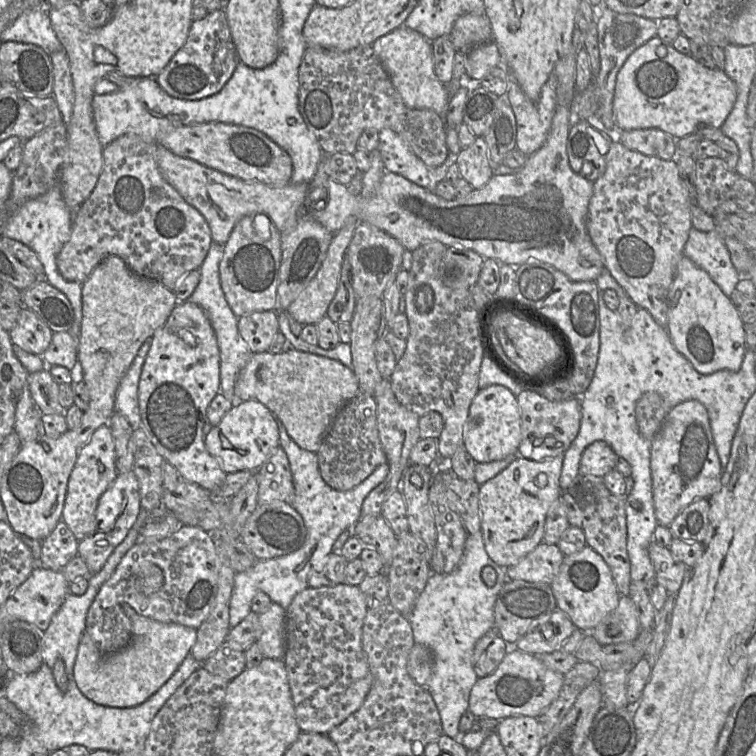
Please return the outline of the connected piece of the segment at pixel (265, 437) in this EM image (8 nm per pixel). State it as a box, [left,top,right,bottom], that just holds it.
[204,401,280,474]

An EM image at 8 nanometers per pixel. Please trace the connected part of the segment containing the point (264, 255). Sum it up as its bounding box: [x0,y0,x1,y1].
[219,214,281,316]

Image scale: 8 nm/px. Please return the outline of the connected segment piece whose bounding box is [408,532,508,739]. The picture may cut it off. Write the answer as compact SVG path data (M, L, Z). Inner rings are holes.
M482 532L469 534L462 559L458 567L449 574L432 572L426 587L419 596L411 614L408 616L415 643L430 648L434 653L434 666L426 684L440 714L442 730L445 735L454 739L459 734L459 722L462 715L469 709L470 692L478 676L472 665L472 656L476 642L495 628L494 605L497 596L508 580L506 568L500 567L487 554ZM488 568L493 585L487 585L482 580L482 570Z

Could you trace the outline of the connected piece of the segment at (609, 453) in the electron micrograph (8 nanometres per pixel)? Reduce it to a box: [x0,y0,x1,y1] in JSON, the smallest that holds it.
[579,441,619,477]

